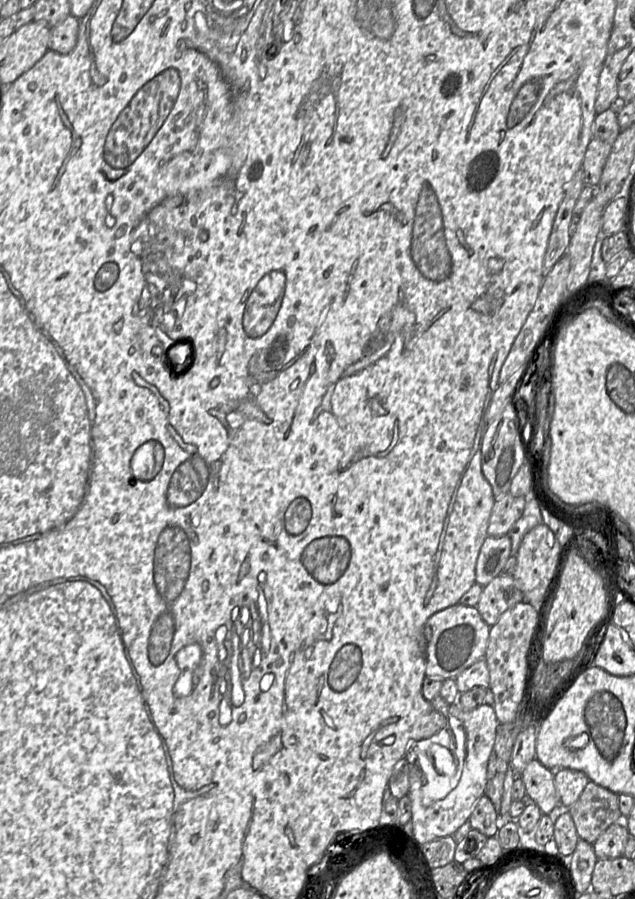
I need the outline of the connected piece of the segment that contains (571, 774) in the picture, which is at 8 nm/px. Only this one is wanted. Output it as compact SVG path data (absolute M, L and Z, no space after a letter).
M562 768L552 771L559 799L559 810L569 809L578 800L590 779L584 772L574 769Z

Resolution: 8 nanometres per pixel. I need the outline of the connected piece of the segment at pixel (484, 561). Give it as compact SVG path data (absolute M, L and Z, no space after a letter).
M508 534L498 537L489 536L479 551L475 567L475 581L486 586L509 566L511 540Z

